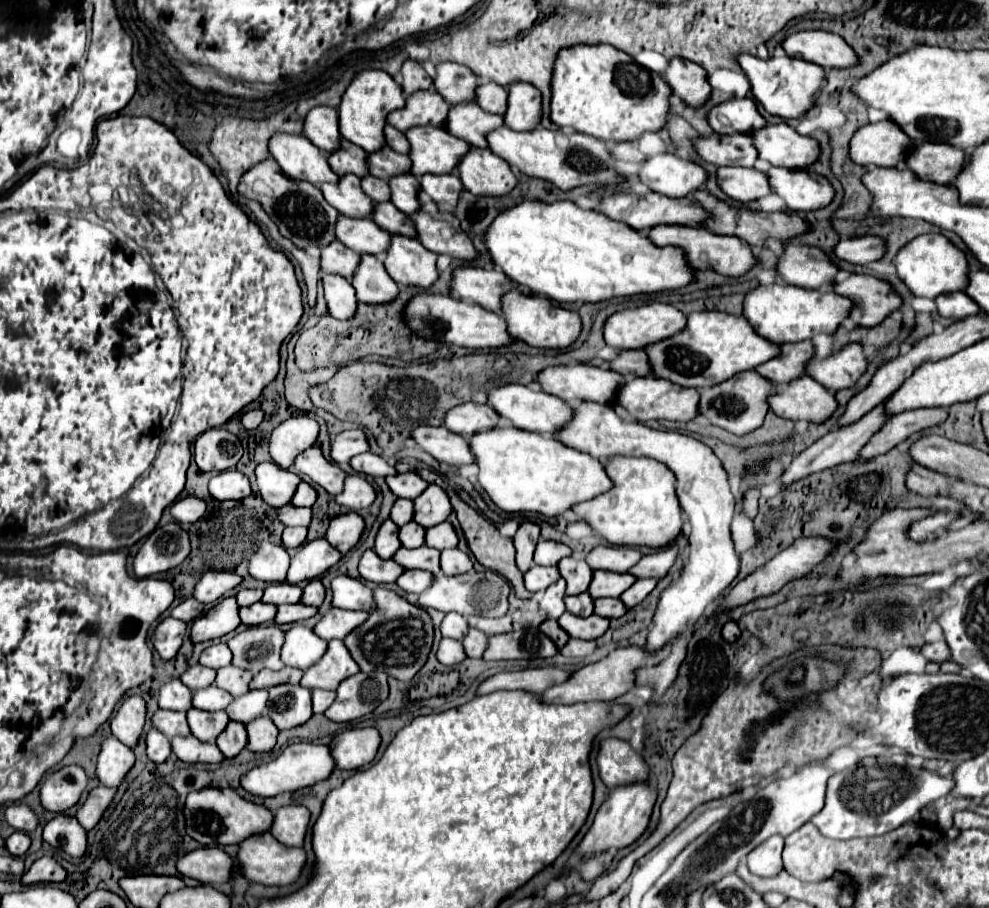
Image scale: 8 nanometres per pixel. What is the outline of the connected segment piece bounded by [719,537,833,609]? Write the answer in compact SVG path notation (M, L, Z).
M801 537L797 539L789 549L781 551L777 557L773 557L767 565L763 565L761 569L757 569L755 573L751 573L749 577L745 577L743 581L739 581L731 591L729 595L725 597L725 601L719 605L719 609L733 609L733 607L739 607L739 605L745 605L757 597L763 597L763 595L771 595L775 591L779 591L785 583L789 583L791 579L795 577L803 577L807 575L829 551L833 549L831 541L827 539L821 539L821 537Z

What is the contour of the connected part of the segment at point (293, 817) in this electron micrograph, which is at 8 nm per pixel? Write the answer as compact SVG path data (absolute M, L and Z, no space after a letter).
M283 805L273 813L269 833L287 847L301 847L309 823L309 811L303 805Z

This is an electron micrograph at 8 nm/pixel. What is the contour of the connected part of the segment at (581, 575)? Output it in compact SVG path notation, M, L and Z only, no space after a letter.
M565 557L563 561L559 561L559 573L561 577L567 581L567 595L577 595L589 589L591 583L591 567L577 557Z

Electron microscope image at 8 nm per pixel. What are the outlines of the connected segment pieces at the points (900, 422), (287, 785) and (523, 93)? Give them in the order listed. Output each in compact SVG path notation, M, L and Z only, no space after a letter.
M913 409L913 411L903 411L899 415L893 415L885 421L883 429L879 429L879 433L873 433L871 441L867 441L867 445L863 445L863 449L859 451L859 459L873 459L877 455L887 453L889 449L893 449L897 443L905 441L909 435L937 425L941 421L945 421L947 411L945 409Z
M299 741L293 743L289 747L283 749L283 753L263 765L257 765L253 769L249 769L247 773L241 775L241 787L253 795L261 795L261 797L273 797L277 793L283 791L297 791L301 787L313 785L317 781L323 781L331 775L333 771L333 757L331 757L331 749L327 745L317 745L317 743L309 743L309 741Z
M523 81L511 83L507 93L507 111L503 115L505 125L513 131L535 129L541 119L541 93Z

